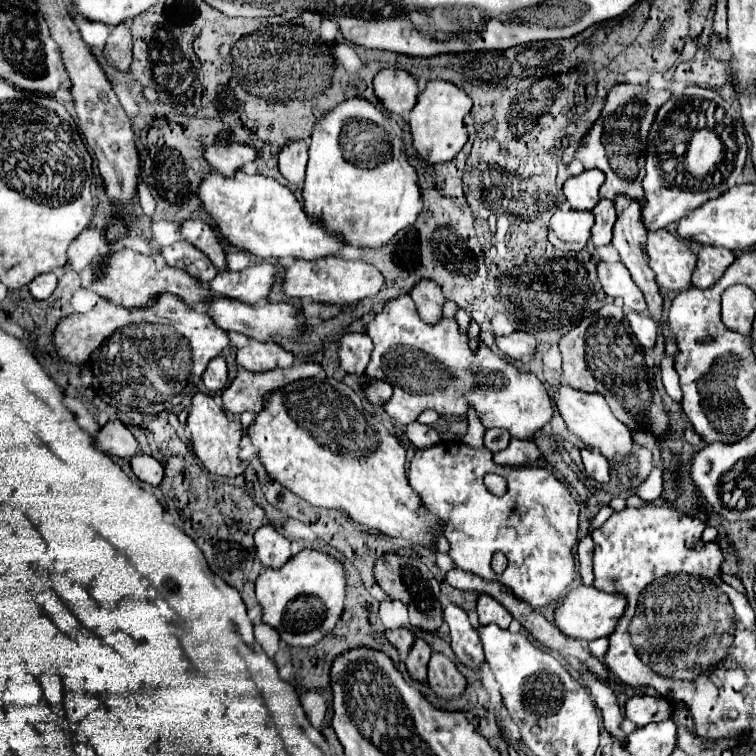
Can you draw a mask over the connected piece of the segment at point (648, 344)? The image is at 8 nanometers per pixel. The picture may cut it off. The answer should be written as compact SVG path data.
M630 312L628 322L632 324L632 330L636 332L636 338L644 348L654 348L656 336L658 336L658 326L656 322L646 314L646 312Z

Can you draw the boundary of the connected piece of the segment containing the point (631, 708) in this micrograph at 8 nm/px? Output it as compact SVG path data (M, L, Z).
M638 694L626 702L626 718L640 728L650 722L670 720L672 714L674 714L674 704L670 698L664 696Z

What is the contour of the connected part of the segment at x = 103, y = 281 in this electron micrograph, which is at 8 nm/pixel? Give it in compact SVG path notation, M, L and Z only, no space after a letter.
M134 250L112 252L112 260L108 260L108 272L104 272L104 276L100 276L100 280L92 280L90 288L94 292L98 292L102 298L110 300L112 304L124 306L124 308L146 308L158 298L158 294L164 294L164 292L180 296L194 308L212 300L212 292L210 292L208 284L202 284L200 280L196 280L194 276L190 276L188 272L184 272L180 268L172 268L172 266L160 268L154 262L154 258L134 252Z

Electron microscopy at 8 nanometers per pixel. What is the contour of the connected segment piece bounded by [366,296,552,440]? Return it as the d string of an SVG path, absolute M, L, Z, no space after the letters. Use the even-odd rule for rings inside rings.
M400 296L390 300L366 326L366 334L374 342L372 360L366 368L368 378L386 380L394 394L384 404L384 410L388 416L392 416L400 424L412 424L416 422L418 414L426 408L436 410L442 416L466 416L468 404L472 404L478 412L478 418L482 420L484 428L504 428L510 432L512 438L522 440L534 440L536 432L552 418L552 402L544 388L544 384L530 372L520 370L506 360L502 360L498 354L494 354L488 346L480 342L478 352L472 352L468 348L468 336L460 334L456 320L444 318L436 326L428 326L420 320L414 300L410 296Z

